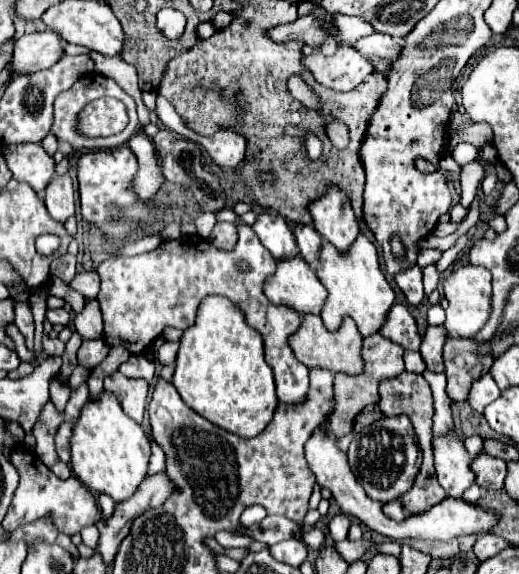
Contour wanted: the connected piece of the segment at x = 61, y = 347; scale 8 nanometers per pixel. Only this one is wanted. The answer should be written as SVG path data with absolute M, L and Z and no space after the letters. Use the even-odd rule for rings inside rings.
M47 319L43 326L43 352L45 352L45 354L63 354L63 352L65 352L65 344L63 344L59 338L51 340L48 336L48 333L52 330L53 326Z

